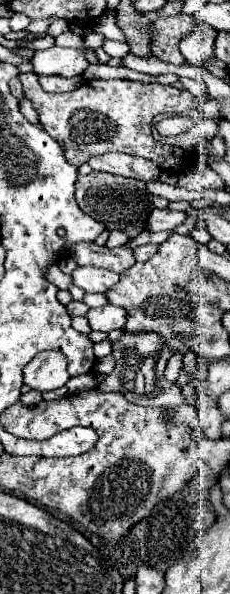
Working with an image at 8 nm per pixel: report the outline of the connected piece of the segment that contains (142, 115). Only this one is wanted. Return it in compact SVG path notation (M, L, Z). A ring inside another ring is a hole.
M28 72L28 74L20 74L18 76L20 78L20 82L22 82L22 90L24 90L24 96L32 102L32 106L34 106L34 110L38 112L38 116L40 116L40 124L42 124L42 128L56 140L56 142L60 142L60 146L64 148L64 152L66 152L66 160L70 162L70 164L74 164L74 166L80 166L80 164L84 164L90 156L96 156L96 154L106 154L106 152L124 152L124 154L132 154L132 156L142 156L142 158L146 158L146 160L150 160L150 162L154 162L158 168L162 168L162 170L170 170L170 172L180 172L182 168L184 168L184 158L180 158L180 155L184 155L185 152L181 148L177 148L174 146L168 146L168 144L163 144L158 142L156 138L154 138L154 134L152 134L152 118L156 116L156 114L162 114L162 112L186 112L186 110L194 110L194 108L198 108L198 100L196 100L196 96L192 94L192 92L188 92L188 90L180 90L180 88L174 88L174 86L162 86L162 84L144 84L144 82L132 82L132 80L90 80L90 82L84 82L80 88L76 88L76 90L72 90L72 92L62 92L62 94L54 94L54 92L46 92L46 90L42 90L42 86L38 84L38 76L34 74L34 72Z

